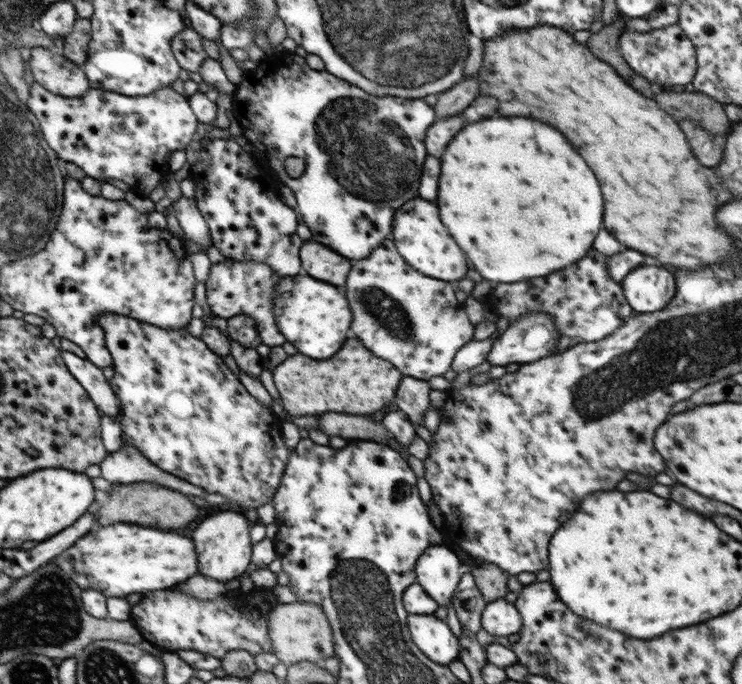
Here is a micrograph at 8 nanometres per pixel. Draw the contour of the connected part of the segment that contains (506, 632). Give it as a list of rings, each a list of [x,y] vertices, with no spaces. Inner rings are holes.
[[[498,599],[487,603],[480,618],[481,626],[488,634],[510,636],[522,628],[522,615],[514,603],[506,599]]]

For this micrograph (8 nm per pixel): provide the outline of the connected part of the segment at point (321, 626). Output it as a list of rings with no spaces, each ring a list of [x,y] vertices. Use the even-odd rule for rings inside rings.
[[[310,602],[280,603],[270,612],[269,635],[272,653],[286,665],[320,661],[334,656],[334,635],[322,607]]]

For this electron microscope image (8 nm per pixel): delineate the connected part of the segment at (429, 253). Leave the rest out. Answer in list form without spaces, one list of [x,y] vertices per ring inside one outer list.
[[[422,198],[408,200],[400,210],[394,213],[391,240],[398,248],[402,258],[422,274],[430,278],[445,281],[462,280],[468,274],[468,262],[464,252],[458,248],[454,238],[448,234],[444,224],[440,222],[438,208],[432,202],[426,202]]]

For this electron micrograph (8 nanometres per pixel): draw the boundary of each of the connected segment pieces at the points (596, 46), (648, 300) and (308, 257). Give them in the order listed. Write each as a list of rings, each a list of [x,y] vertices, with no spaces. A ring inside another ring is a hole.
[[[620,19],[620,24],[614,21],[612,26],[606,26],[597,34],[592,34],[586,42],[586,46],[594,53],[594,56],[610,64],[632,88],[642,93],[644,97],[654,99],[658,93],[658,87],[634,71],[621,55],[619,36],[624,29],[622,19]]]
[[[642,264],[621,282],[624,296],[634,312],[662,310],[675,295],[675,276],[665,266]]]
[[[311,240],[304,242],[299,256],[302,271],[306,270],[308,275],[316,280],[326,280],[334,286],[346,284],[346,276],[352,268],[351,259],[344,258],[325,245]]]

